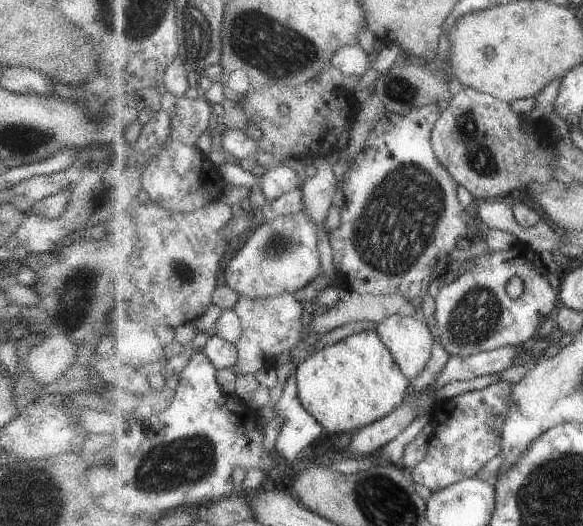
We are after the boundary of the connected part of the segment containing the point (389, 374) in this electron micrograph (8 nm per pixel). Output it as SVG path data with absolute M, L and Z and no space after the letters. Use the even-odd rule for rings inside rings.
M377 330L358 332L338 344L328 345L321 350L314 349L311 356L300 363L295 372L298 396L303 409L331 435L352 435L356 430L385 418L406 400L412 384L399 368L398 362L395 362Z

